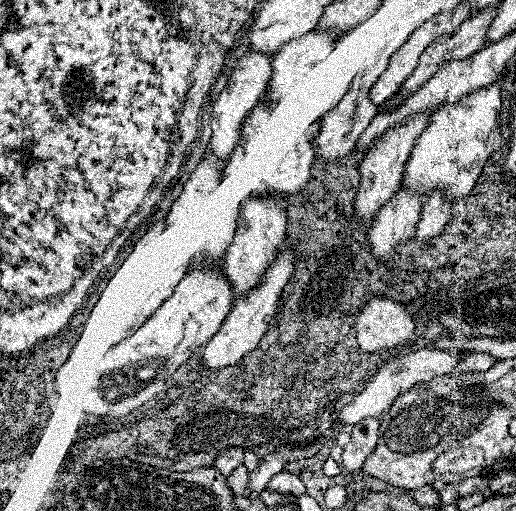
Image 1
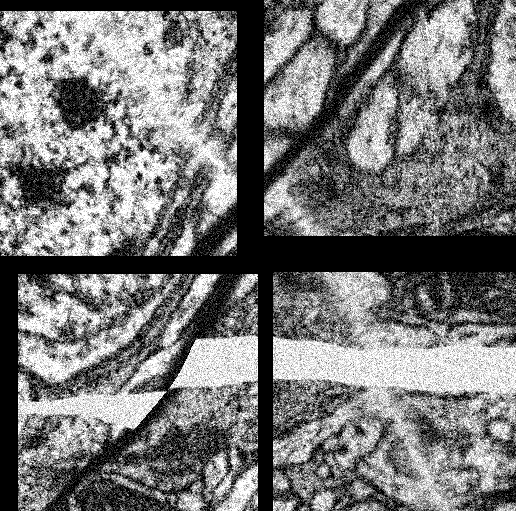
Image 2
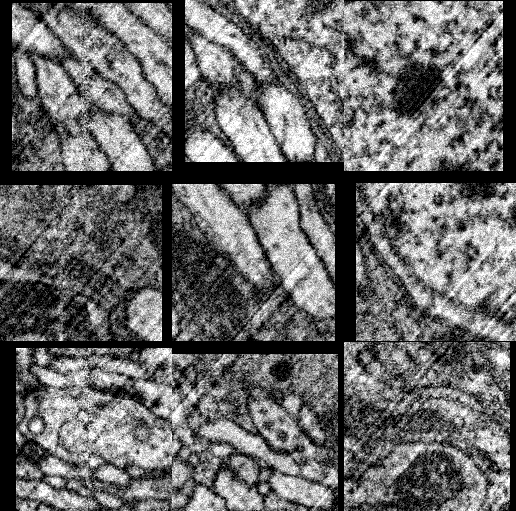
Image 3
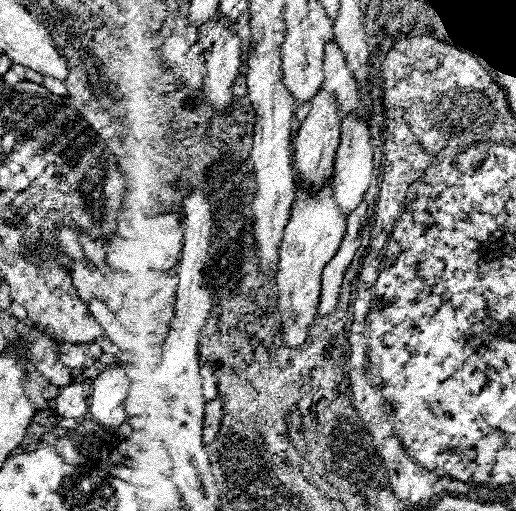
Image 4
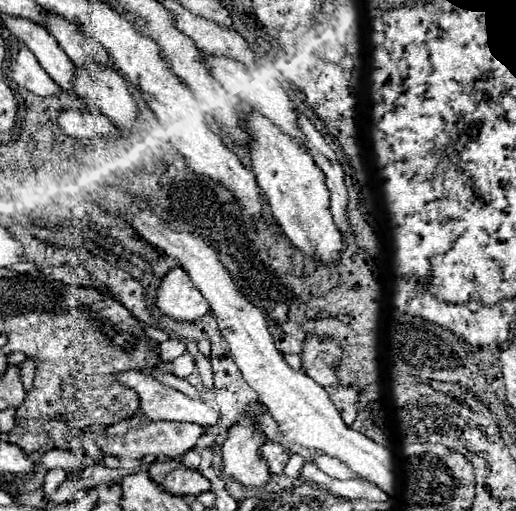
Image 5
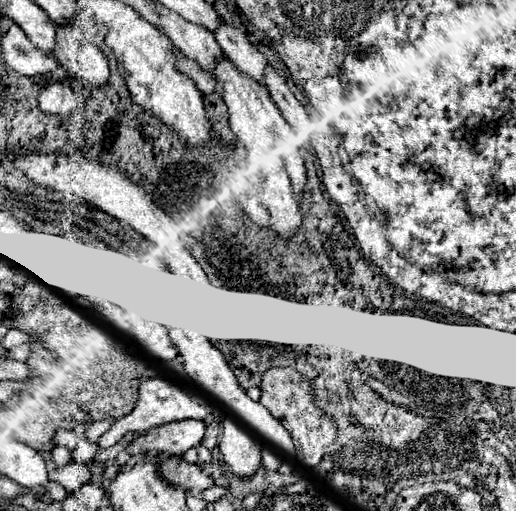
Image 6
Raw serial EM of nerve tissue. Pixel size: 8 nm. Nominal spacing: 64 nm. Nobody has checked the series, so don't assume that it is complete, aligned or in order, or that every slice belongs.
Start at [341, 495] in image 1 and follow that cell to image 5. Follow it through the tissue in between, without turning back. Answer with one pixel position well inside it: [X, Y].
[225, 505]

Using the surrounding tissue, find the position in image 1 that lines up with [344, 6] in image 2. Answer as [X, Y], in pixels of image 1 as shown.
[317, 42]

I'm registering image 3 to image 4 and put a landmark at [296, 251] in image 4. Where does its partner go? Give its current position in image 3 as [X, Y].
[268, 231]

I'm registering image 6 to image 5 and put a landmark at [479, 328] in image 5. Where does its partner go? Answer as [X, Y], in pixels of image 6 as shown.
[497, 318]

